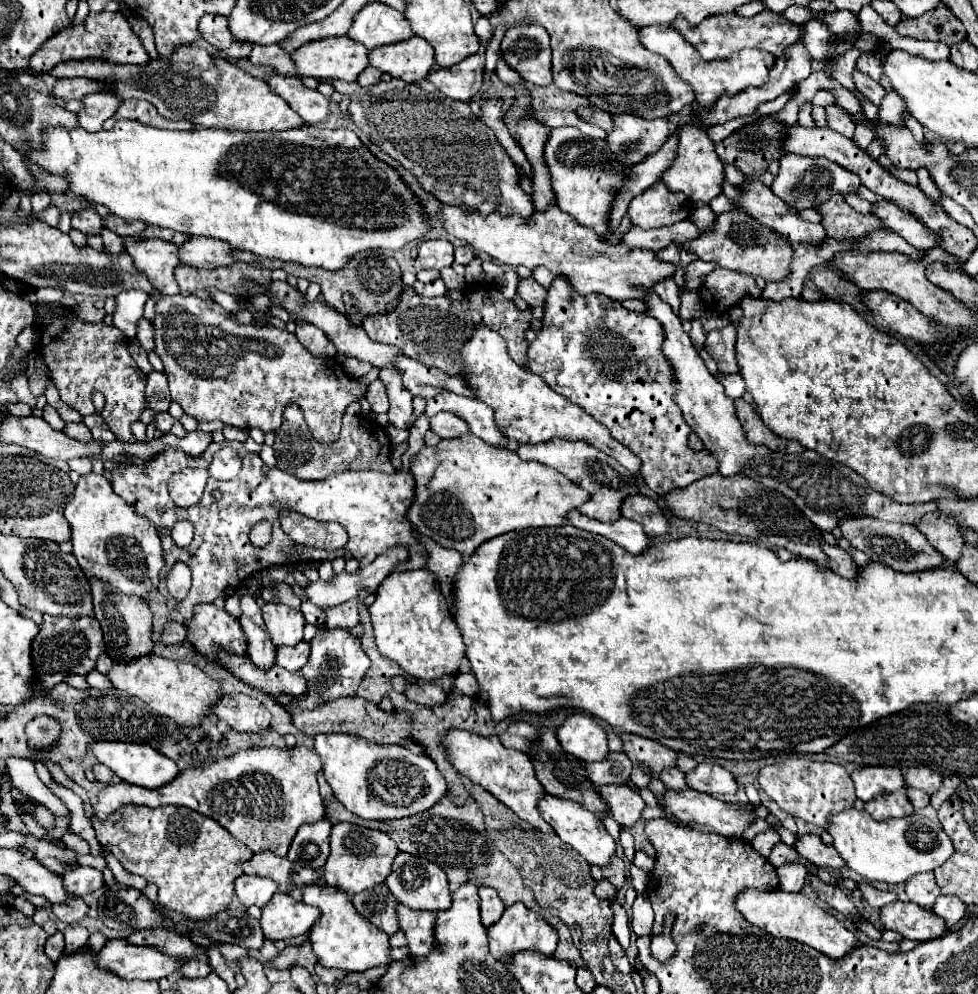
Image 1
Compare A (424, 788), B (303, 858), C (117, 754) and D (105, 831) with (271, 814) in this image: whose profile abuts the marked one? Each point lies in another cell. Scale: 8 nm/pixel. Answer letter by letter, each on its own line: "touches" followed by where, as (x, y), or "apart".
A: touches (319, 759)
B: touches (297, 832)
C: touches (151, 788)
D: touches (189, 809)

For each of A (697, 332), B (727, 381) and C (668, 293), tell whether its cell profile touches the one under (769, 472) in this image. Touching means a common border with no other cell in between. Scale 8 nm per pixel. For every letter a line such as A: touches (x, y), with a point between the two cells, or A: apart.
A: touches (693, 344)
B: touches (723, 388)
C: touches (665, 301)

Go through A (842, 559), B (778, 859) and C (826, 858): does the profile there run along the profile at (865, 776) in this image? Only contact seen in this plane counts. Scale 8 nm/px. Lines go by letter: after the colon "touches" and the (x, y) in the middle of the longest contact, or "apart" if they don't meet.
A: apart
B: apart
C: apart

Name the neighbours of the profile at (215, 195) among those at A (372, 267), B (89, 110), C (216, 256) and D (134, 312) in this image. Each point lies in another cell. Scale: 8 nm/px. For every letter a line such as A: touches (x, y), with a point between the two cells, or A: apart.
A: touches (308, 266)
B: touches (87, 130)
C: touches (213, 238)
D: apart

